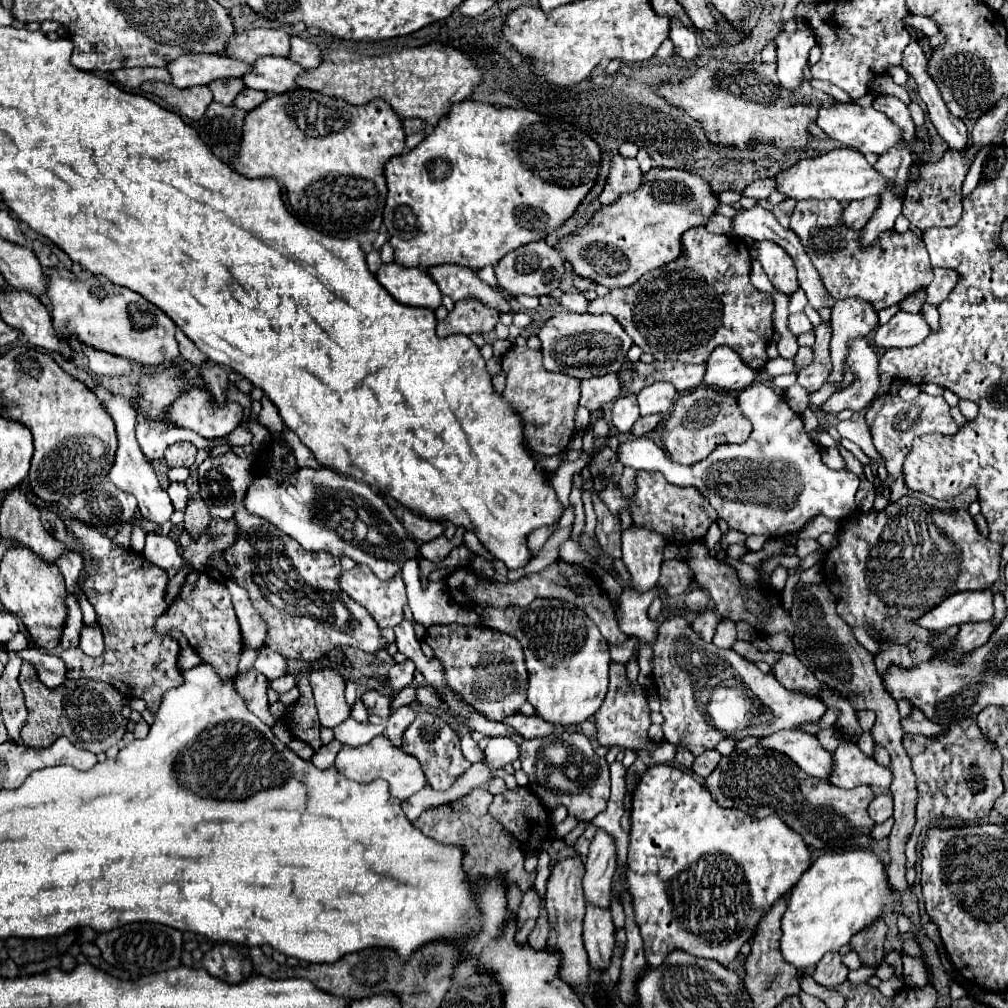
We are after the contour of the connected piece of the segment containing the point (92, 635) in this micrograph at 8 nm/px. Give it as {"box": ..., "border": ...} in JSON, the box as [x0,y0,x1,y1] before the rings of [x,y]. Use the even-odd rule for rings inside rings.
{"box":[79,625,103,657],"border":[[[83,625],[81,637],[79,637],[79,647],[83,649],[83,653],[87,653],[91,657],[103,655],[103,635],[101,635],[101,629],[97,625]]]}

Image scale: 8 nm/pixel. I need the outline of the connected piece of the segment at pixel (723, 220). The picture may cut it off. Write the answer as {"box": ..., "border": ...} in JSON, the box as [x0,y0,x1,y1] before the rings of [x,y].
{"box":[707,215,731,233],"border":[[[711,215],[707,221],[707,229],[713,233],[731,233],[731,219],[729,217],[721,217],[721,215]]]}

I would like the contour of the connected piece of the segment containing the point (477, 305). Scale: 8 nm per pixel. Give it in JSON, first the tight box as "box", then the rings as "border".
{"box":[437,297,499,337],"border":[[[477,297],[461,299],[455,303],[455,309],[437,325],[437,335],[447,337],[453,333],[489,333],[499,321],[499,311],[483,305]]]}

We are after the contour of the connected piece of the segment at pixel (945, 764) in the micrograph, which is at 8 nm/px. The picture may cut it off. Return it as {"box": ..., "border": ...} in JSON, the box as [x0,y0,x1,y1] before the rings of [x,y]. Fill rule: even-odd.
{"box":[903,719,1003,867],"border":[[[963,719],[953,723],[945,735],[905,735],[903,745],[913,763],[917,777],[917,825],[907,843],[909,867],[915,863],[915,847],[919,833],[939,819],[951,821],[975,821],[989,815],[995,799],[1003,793],[1001,781],[1001,755],[997,747],[983,737],[975,719]]]}

